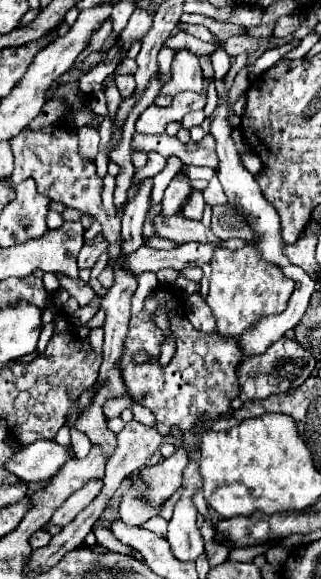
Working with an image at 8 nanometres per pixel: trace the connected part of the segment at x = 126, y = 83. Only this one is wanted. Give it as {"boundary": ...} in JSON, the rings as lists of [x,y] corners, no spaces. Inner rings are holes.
{"boundary":[[[118,75],[116,77],[116,87],[118,87],[120,95],[128,97],[134,91],[134,77],[132,75]]]}

